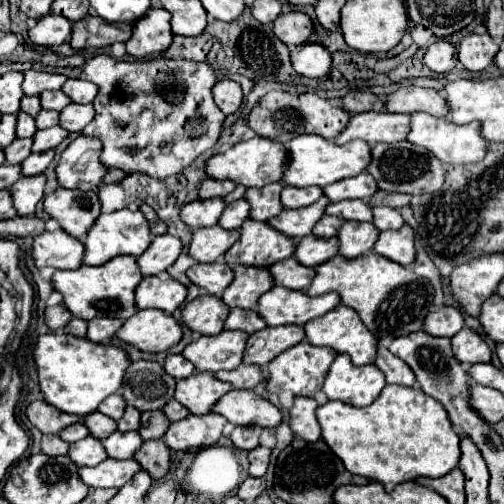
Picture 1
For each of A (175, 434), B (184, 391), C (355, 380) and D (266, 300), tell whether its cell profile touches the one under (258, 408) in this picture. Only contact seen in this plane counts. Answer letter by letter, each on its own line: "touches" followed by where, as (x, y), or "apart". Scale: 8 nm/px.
A: touches (220, 415)
B: touches (220, 398)
C: apart
D: apart

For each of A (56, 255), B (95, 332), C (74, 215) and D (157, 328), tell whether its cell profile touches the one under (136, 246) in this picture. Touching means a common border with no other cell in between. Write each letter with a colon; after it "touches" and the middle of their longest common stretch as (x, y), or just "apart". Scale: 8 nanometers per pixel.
A: touches (84, 254)
B: apart
C: touches (93, 223)
D: apart

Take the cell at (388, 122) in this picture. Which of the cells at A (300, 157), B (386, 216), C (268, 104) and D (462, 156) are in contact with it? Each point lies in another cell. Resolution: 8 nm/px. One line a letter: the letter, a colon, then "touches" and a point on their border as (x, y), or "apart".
A: touches (352, 140)
B: apart
C: touches (343, 129)
D: touches (409, 126)

